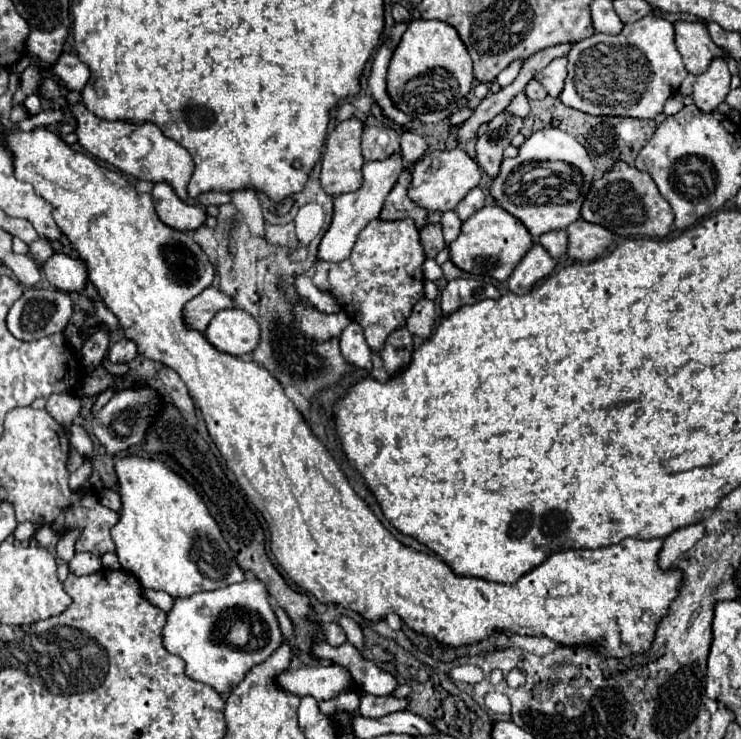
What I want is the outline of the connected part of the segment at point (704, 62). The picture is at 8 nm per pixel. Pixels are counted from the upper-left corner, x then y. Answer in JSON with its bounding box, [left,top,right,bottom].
[673,22,725,74]

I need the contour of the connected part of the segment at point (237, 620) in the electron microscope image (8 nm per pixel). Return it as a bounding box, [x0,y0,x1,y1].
[163,578,283,694]

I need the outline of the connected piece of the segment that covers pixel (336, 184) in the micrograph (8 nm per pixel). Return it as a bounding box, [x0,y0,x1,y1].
[321,118,363,196]

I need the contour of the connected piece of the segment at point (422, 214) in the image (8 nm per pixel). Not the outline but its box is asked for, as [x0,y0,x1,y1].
[381,170,427,230]

